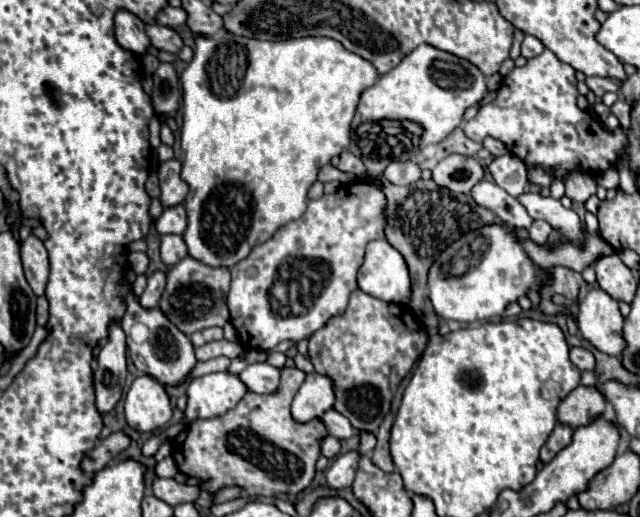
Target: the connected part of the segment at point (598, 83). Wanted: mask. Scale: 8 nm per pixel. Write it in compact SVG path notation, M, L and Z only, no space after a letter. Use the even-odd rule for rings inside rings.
M586 77L585 84L595 92L595 96L603 96L605 92L619 92L620 81L610 78Z

